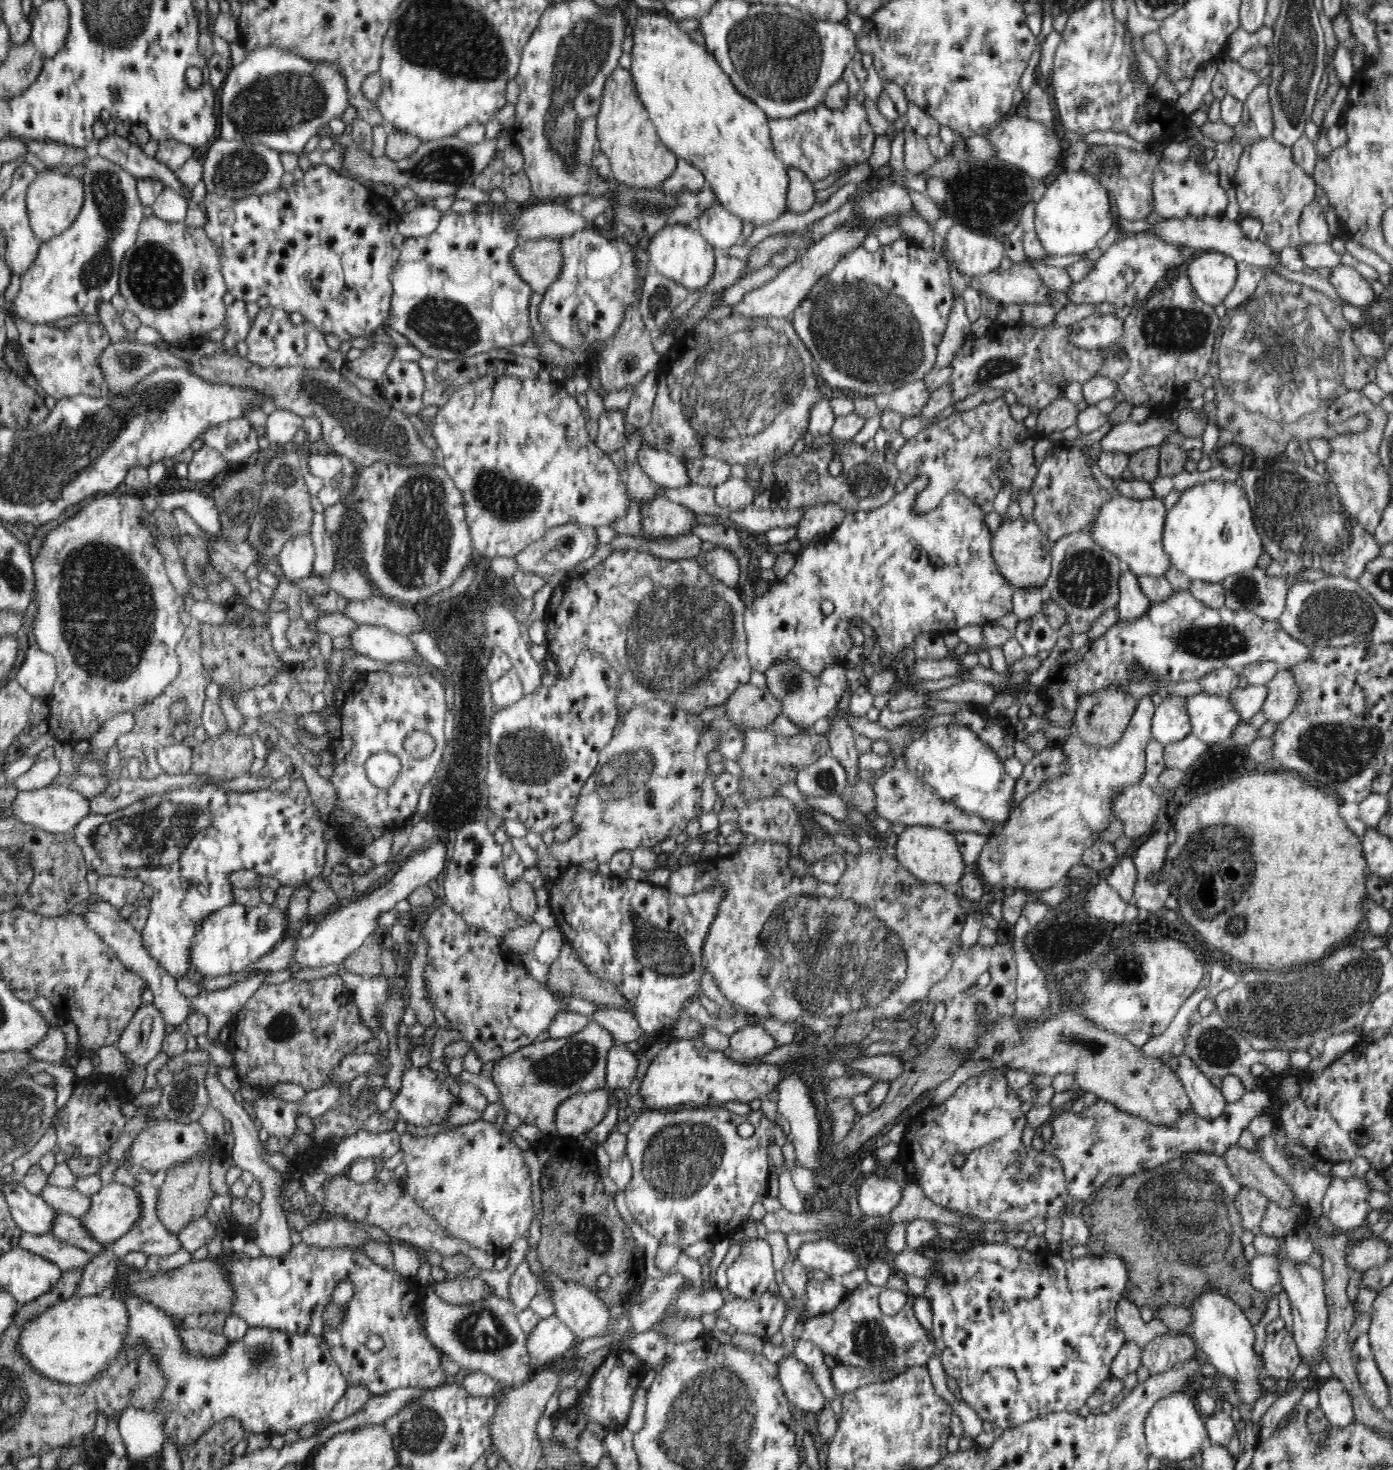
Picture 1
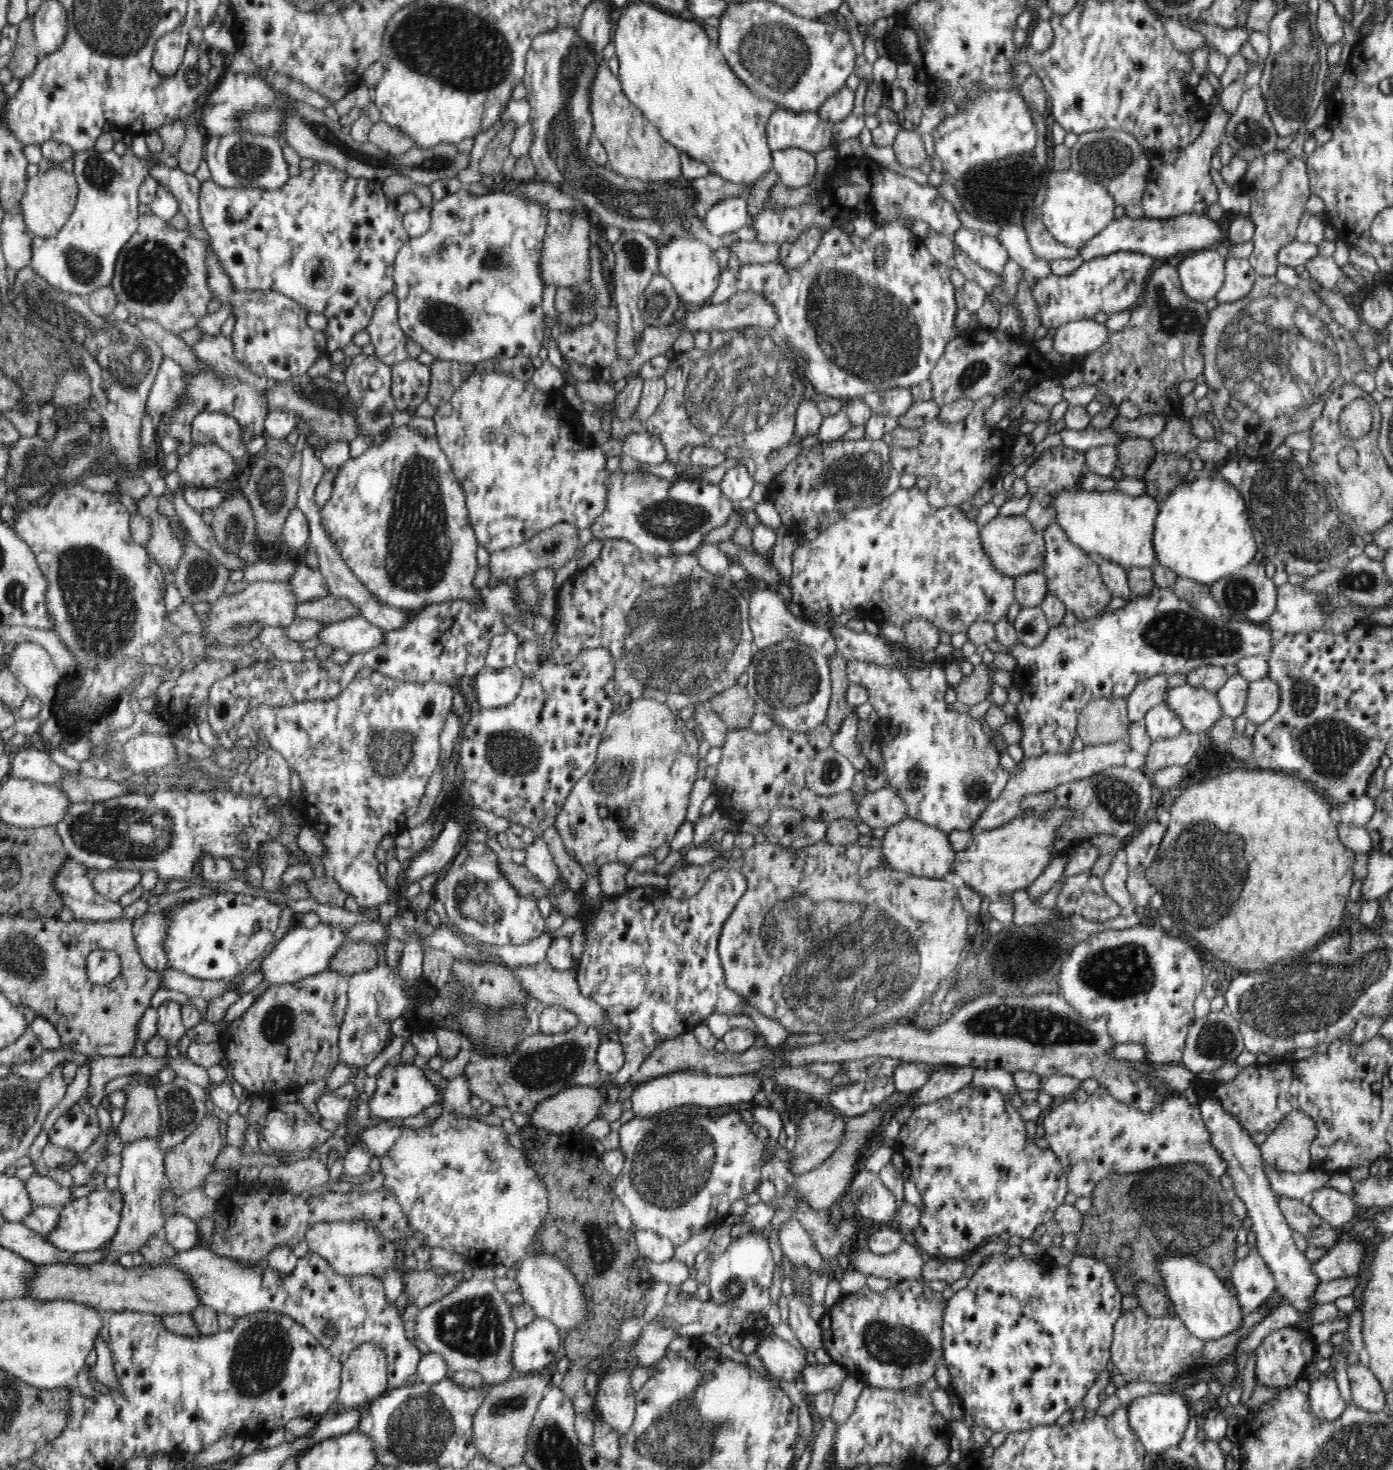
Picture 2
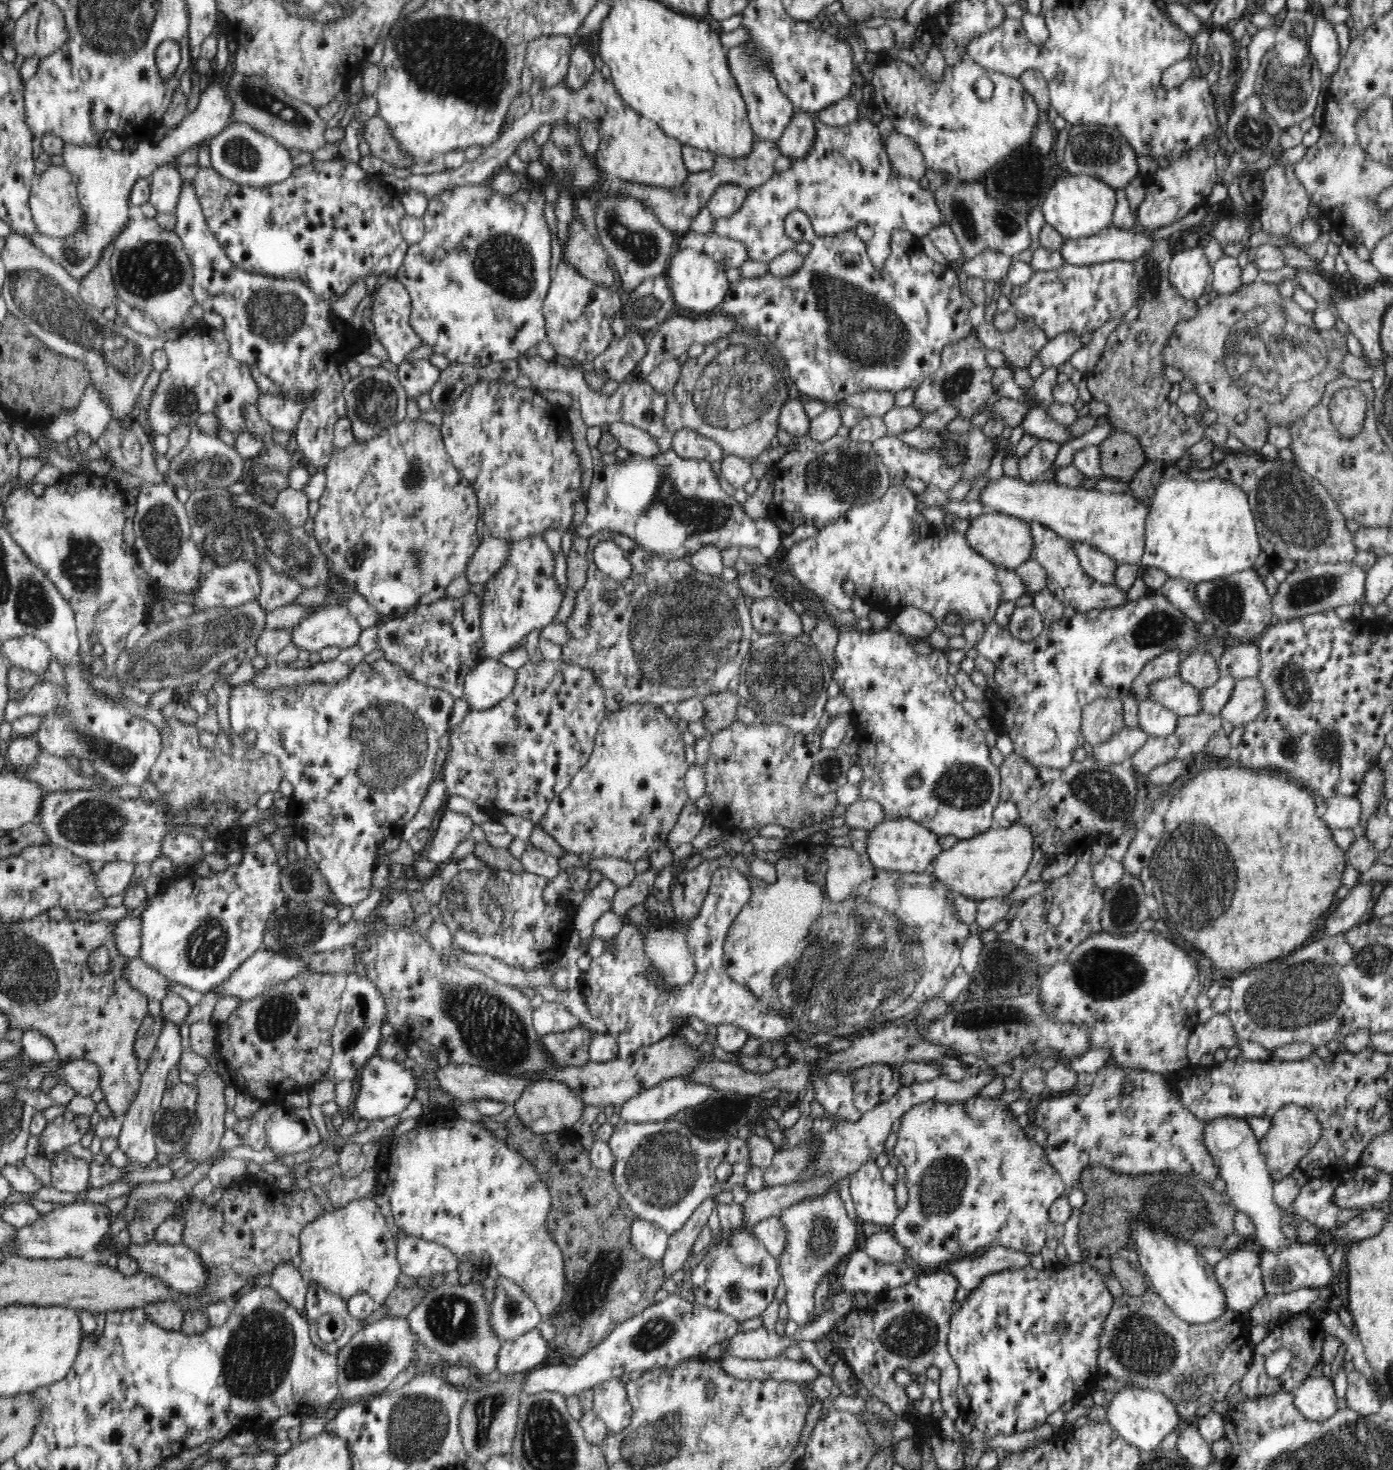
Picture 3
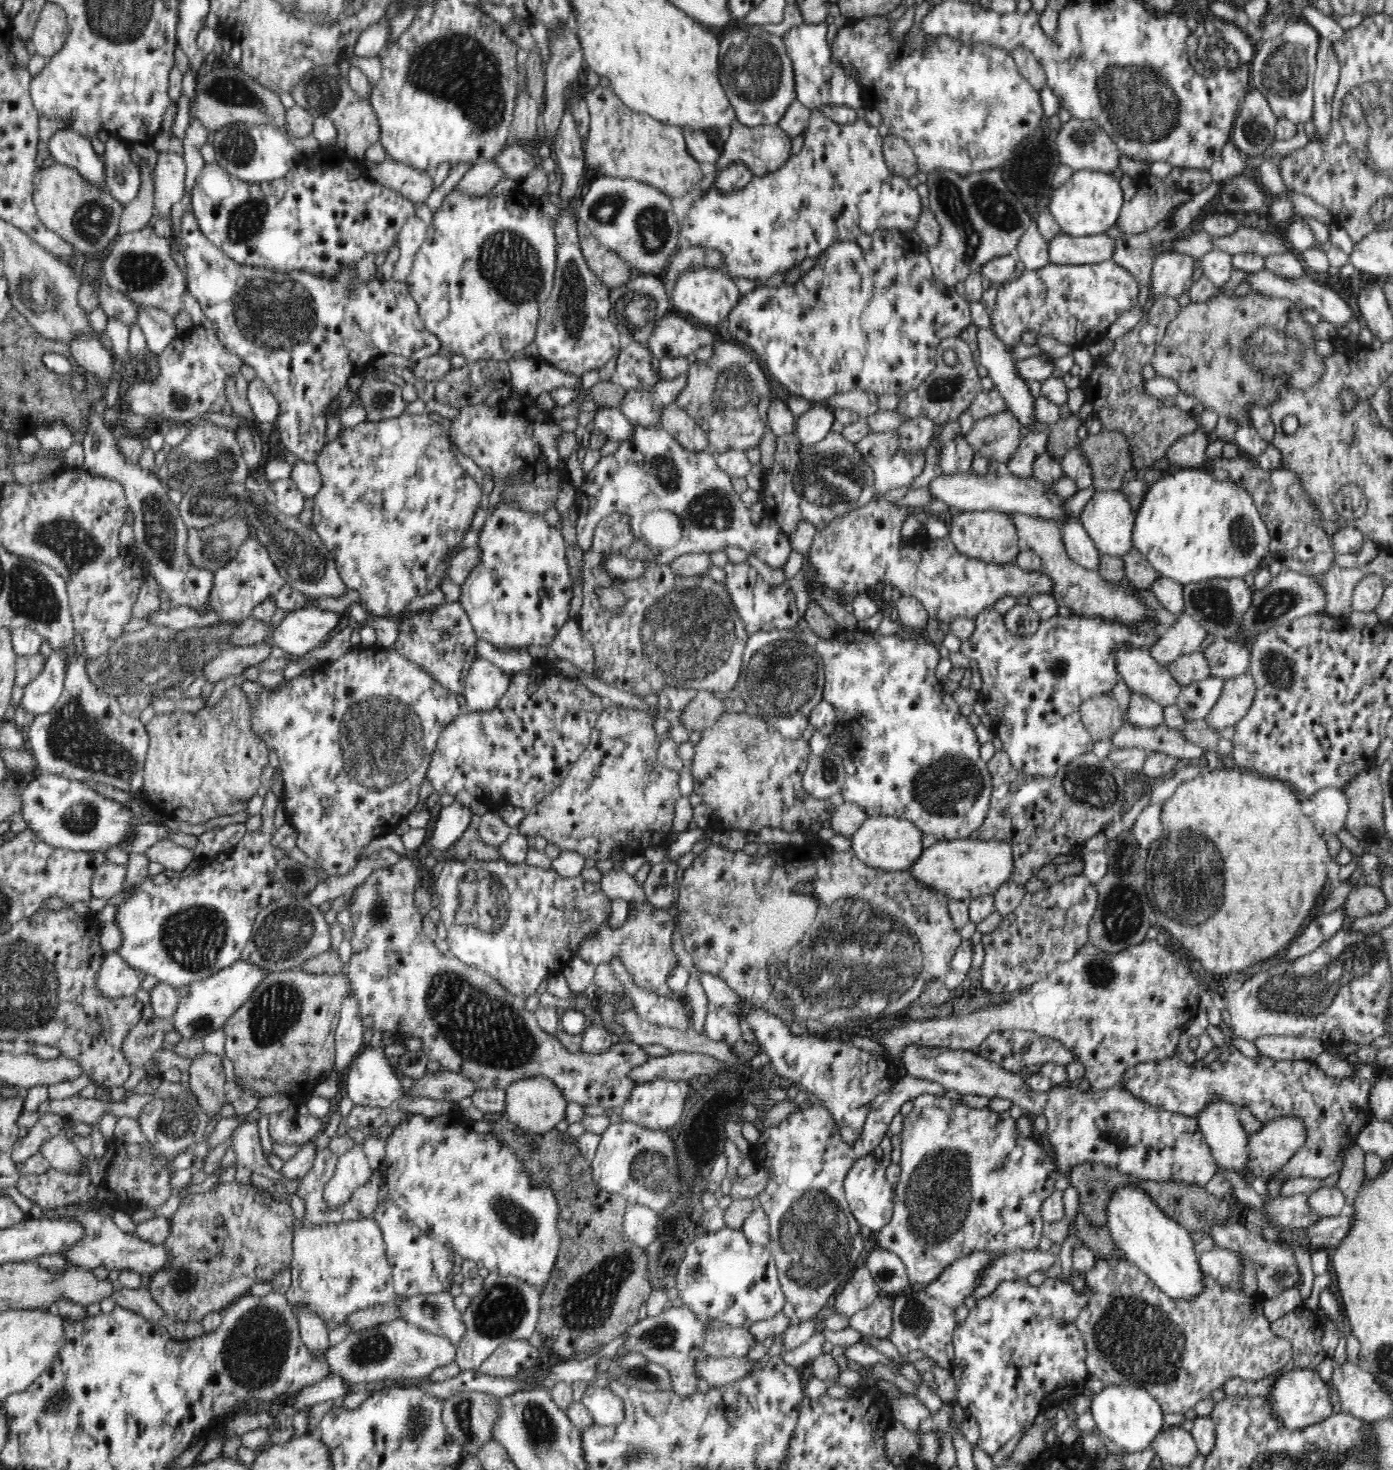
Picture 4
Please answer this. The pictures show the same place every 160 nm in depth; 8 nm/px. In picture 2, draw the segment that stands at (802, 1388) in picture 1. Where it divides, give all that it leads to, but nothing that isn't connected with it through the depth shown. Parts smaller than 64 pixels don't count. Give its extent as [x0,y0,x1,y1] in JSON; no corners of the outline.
[755,1334,808,1382]

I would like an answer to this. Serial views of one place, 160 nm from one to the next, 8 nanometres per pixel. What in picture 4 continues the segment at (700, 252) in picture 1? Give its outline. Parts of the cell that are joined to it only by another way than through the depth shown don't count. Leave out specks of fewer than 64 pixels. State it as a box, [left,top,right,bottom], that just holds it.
[669,268,742,328]

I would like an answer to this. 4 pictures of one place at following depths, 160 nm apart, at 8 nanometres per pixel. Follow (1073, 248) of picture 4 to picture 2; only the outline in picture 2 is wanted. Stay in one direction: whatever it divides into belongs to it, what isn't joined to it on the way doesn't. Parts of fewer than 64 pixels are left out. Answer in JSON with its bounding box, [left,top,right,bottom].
[1078,213,1234,261]

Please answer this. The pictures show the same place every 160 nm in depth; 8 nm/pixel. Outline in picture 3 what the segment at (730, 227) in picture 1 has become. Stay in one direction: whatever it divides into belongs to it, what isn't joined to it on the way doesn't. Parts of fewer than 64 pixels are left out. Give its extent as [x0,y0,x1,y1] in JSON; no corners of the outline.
[707,184,747,218]

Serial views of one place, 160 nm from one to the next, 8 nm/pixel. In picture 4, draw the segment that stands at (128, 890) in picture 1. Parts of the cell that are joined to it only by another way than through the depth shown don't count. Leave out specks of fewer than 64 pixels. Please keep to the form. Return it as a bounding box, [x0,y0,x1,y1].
[90,863,127,899]

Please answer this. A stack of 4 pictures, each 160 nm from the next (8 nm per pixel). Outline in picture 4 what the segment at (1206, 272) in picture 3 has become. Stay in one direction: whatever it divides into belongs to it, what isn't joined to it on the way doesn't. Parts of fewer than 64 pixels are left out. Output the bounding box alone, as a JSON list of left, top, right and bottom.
[1152,252,1195,299]

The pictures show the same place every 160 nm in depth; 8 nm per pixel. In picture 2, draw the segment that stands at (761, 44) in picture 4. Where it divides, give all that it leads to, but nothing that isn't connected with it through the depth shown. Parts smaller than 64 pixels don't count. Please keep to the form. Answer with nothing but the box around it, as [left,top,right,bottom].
[766,80,871,155]

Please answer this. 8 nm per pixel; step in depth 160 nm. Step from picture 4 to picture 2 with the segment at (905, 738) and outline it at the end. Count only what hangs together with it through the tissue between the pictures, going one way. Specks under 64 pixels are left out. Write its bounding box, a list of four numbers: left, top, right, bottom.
[846,644,1011,833]

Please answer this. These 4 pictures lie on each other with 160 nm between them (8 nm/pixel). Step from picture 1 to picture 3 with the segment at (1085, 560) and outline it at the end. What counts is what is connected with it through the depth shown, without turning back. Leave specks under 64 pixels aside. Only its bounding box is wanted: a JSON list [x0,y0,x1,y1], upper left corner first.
[1029,521,1128,613]

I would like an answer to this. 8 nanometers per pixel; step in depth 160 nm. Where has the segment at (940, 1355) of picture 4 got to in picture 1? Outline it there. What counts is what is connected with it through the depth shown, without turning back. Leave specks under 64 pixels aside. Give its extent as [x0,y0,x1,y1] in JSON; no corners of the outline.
[798,1275,935,1375]

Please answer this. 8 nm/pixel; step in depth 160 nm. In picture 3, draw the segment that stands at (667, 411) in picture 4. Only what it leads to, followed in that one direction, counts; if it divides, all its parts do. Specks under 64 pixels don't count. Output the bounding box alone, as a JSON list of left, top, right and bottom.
[671,428,725,463]

